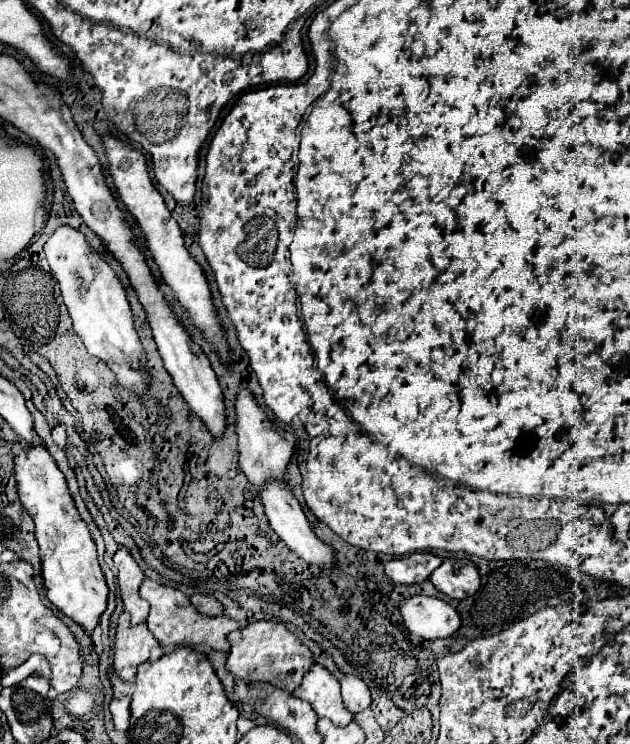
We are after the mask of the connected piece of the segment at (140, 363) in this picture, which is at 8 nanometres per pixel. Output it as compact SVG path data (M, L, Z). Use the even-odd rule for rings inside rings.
M60 225L50 235L44 245L44 253L60 285L64 305L68 307L68 313L72 317L74 331L82 337L88 353L106 361L122 387L130 389L138 397L144 397L150 383L150 375L146 371L140 371L146 363L144 349L132 323L126 289L122 287L112 267L100 257L100 253L96 253L88 245L84 233L70 225Z

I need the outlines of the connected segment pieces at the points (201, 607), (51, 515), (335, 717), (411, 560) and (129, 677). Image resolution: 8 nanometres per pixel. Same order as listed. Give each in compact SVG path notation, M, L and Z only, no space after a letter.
M194 595L194 597L190 597L190 601L196 607L196 611L202 613L202 615L206 615L206 617L218 617L218 615L222 615L220 601L216 601L210 595Z
M14 443L12 453L20 503L36 523L34 533L40 545L42 577L44 587L48 589L46 597L64 615L74 619L84 631L92 633L92 629L98 625L102 611L106 609L108 587L104 581L104 573L98 565L96 545L90 537L90 531L74 507L64 473L58 469L46 447L32 445L28 449L22 449L20 443Z
M312 665L312 669L304 675L300 687L294 689L292 695L298 697L298 699L308 701L318 717L328 717L338 727L348 725L354 717L342 705L340 683L322 665Z
M422 551L388 561L384 565L384 571L398 585L414 585L426 581L438 565L442 565L442 557Z
M122 613L116 627L116 641L114 641L114 671L126 683L134 681L136 667L148 661L152 647L158 641L148 631L146 623L130 627L130 615Z

